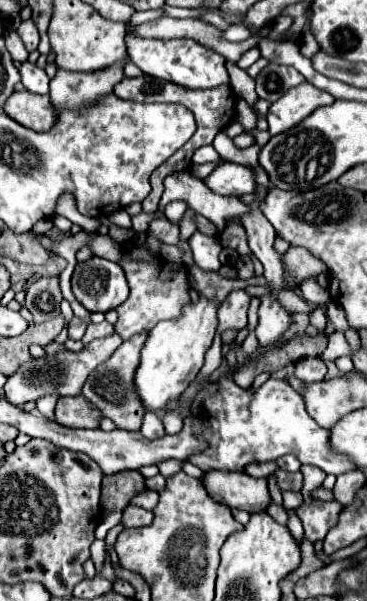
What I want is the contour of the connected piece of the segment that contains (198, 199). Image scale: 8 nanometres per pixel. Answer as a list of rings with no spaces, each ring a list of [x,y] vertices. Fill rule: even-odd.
[[[179,171],[165,177],[165,193],[157,209],[161,219],[166,219],[164,218],[165,205],[175,199],[185,201],[187,207],[197,215],[207,217],[217,227],[217,235],[223,233],[225,221],[229,217],[247,211],[247,205],[237,197],[219,197],[215,193],[209,193],[207,185],[203,185],[203,181],[193,177],[189,171]]]

